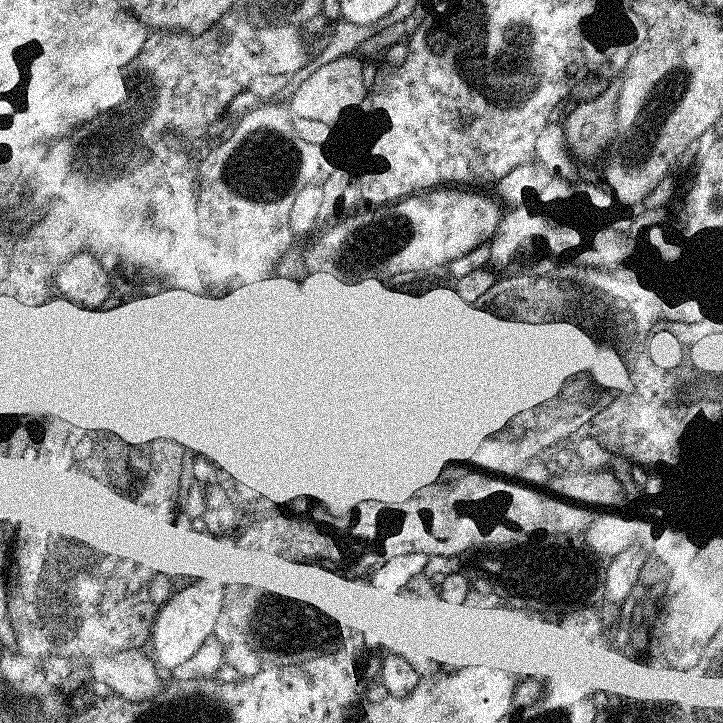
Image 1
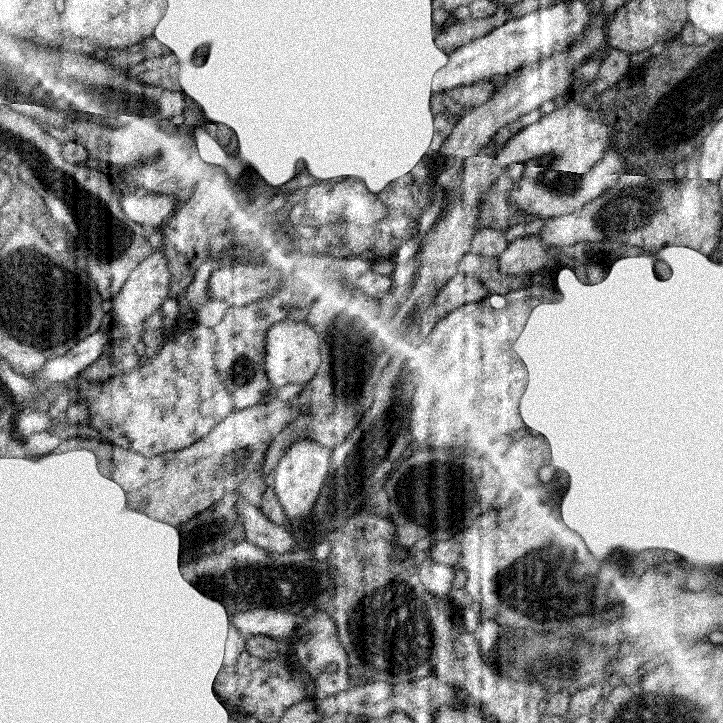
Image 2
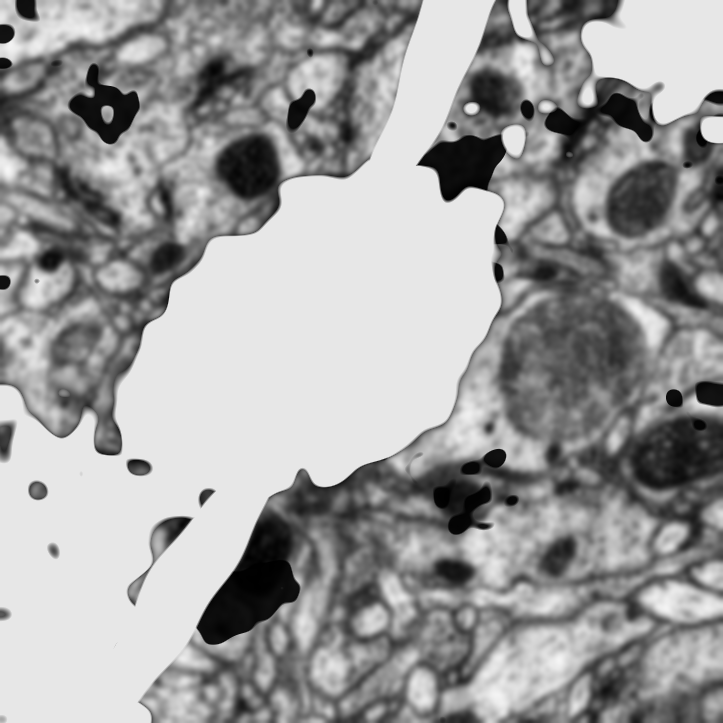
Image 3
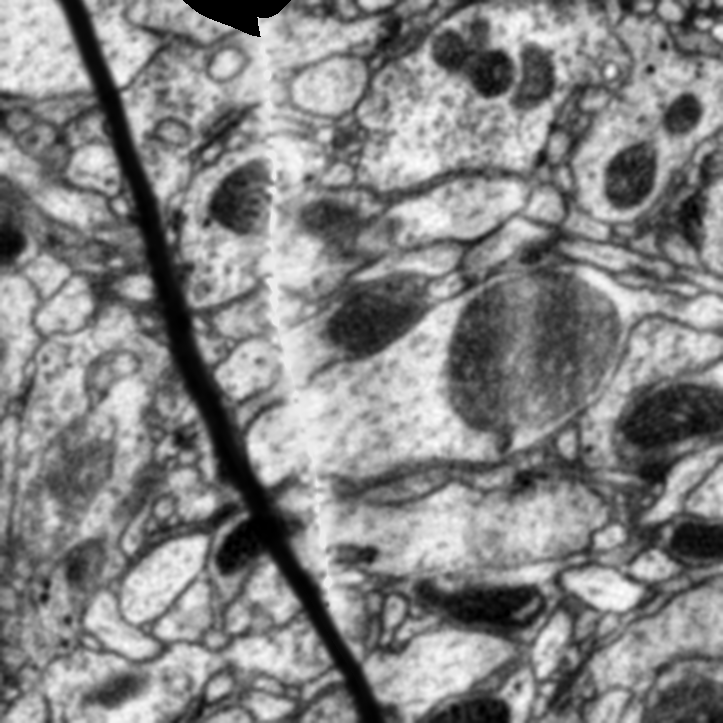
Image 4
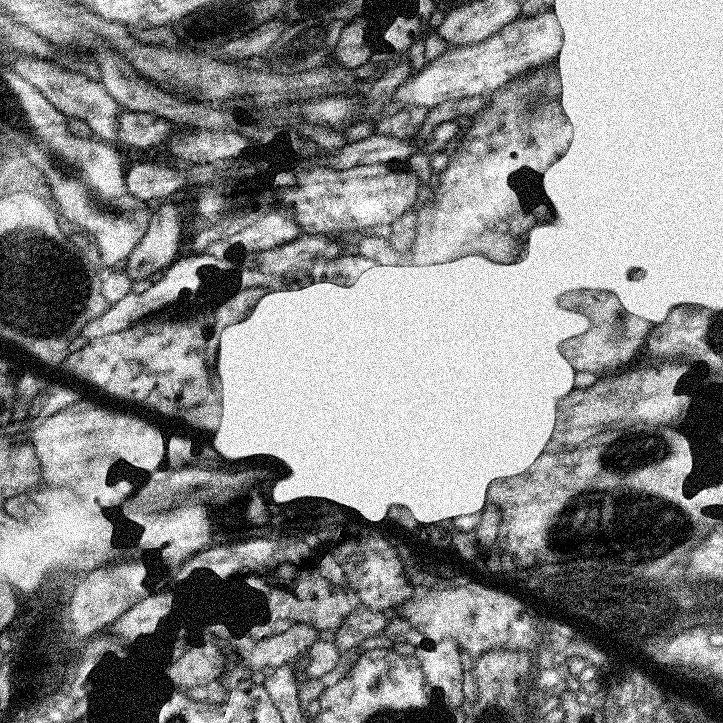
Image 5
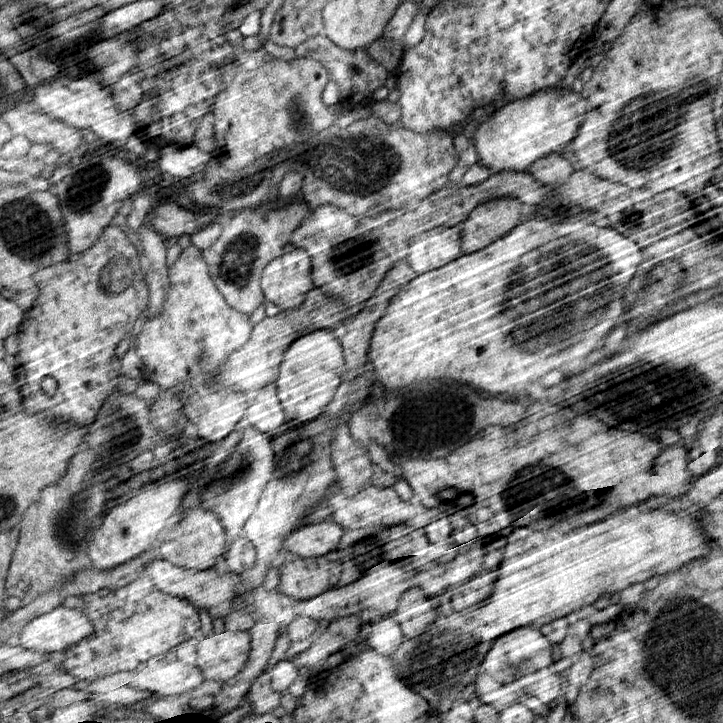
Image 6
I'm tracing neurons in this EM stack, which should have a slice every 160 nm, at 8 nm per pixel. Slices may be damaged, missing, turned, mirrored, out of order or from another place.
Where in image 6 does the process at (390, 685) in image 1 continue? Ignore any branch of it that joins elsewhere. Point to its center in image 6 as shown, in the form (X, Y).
(415, 614)

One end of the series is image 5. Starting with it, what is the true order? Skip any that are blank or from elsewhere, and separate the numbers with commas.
5, 2, 6, 3, 4, 1

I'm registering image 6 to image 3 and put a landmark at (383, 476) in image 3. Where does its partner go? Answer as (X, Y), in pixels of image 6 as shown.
(366, 403)

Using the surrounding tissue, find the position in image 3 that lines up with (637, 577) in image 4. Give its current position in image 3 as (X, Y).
(674, 589)

